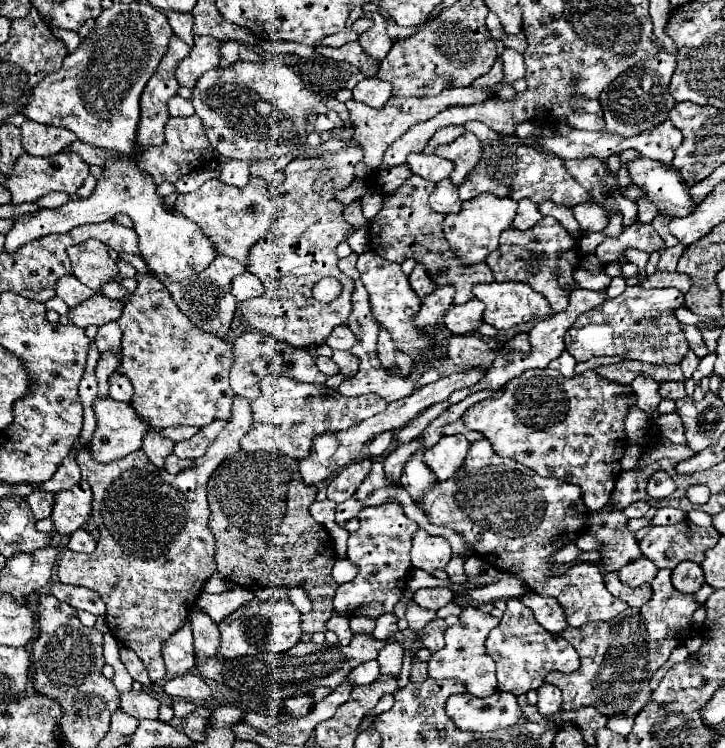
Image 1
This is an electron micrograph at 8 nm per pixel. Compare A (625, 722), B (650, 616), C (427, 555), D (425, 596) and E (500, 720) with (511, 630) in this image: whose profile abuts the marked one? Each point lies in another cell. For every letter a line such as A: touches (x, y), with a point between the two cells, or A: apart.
A: apart
B: touches (576, 653)
C: apart
D: apart
E: touches (508, 691)

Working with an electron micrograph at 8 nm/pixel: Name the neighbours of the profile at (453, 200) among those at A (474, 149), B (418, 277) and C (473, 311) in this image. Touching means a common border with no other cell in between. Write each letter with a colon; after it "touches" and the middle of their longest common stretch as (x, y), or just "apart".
A: touches (452, 182)
B: apart
C: apart

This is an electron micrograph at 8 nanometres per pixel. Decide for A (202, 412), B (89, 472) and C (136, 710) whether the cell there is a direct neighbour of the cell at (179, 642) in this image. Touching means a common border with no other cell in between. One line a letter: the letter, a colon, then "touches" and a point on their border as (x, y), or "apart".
A: apart
B: touches (164, 642)
C: apart

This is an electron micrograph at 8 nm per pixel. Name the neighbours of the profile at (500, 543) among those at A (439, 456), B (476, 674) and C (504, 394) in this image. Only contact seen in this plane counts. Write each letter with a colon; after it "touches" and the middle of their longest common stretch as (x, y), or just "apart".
A: touches (460, 466)
B: apart
C: touches (538, 473)

